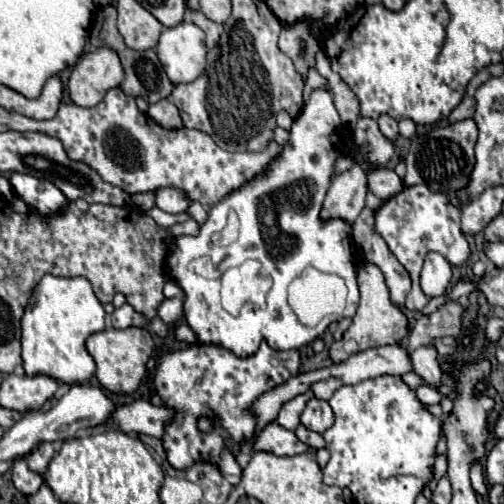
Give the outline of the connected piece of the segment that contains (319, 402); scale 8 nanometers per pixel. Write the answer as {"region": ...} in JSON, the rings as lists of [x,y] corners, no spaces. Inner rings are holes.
{"region":[[[312,397],[300,417],[300,423],[316,433],[324,433],[328,427],[332,427],[334,423],[334,413],[328,405],[328,401]]]}

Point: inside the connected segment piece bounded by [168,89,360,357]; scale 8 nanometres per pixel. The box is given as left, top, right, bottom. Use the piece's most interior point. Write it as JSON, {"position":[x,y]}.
{"position":[286,240]}

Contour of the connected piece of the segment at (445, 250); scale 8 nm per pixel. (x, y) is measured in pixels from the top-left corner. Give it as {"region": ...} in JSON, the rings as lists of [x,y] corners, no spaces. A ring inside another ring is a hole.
{"region":[[[424,185],[404,187],[398,195],[390,197],[384,207],[376,211],[376,231],[384,237],[390,251],[412,277],[412,291],[406,297],[406,307],[410,311],[422,311],[428,303],[428,297],[420,289],[420,269],[428,251],[442,253],[454,265],[462,265],[470,257],[468,241],[460,231],[460,209],[450,205],[446,195],[432,193]]]}

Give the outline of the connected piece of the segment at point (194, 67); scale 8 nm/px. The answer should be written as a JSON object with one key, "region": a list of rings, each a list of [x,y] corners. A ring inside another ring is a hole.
{"region":[[[186,21],[164,29],[156,53],[160,55],[160,63],[164,63],[164,71],[174,85],[190,83],[200,77],[206,67],[204,31]]]}

